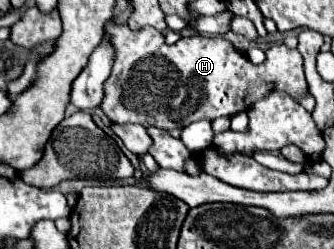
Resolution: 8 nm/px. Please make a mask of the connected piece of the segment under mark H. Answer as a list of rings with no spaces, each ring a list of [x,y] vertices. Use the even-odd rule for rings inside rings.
[[[108,25],[106,31],[112,35],[116,61],[100,107],[116,125],[138,123],[146,129],[158,127],[172,131],[200,119],[214,121],[248,111],[256,101],[278,89],[294,101],[308,95],[302,55],[286,45],[270,47],[266,61],[254,65],[224,37],[194,35],[166,45],[164,35],[154,27],[132,31],[128,25]]]

